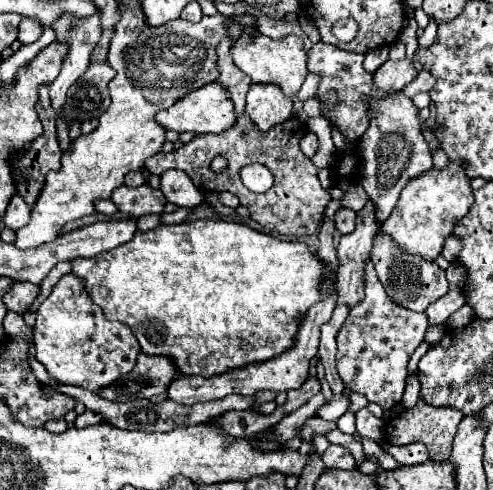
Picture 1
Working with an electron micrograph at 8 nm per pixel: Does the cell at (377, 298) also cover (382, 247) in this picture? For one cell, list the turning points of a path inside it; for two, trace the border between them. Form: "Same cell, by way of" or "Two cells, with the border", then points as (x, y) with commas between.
Two cells, with the border (370, 261), (375, 267), (377, 276), (387, 296), (395, 304), (411, 309), (413, 312), (426, 313)

